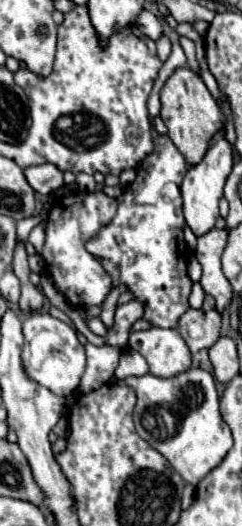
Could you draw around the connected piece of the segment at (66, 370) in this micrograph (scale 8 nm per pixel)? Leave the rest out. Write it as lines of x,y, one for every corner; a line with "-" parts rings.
32,313
22,321
22,331
24,331
24,351
22,351
22,365
26,375
44,385
46,389
50,389
52,393
60,395
62,399
70,397
78,383
80,377
84,373
86,367
86,351
82,347
82,343
78,343
76,331
54,319
48,313

